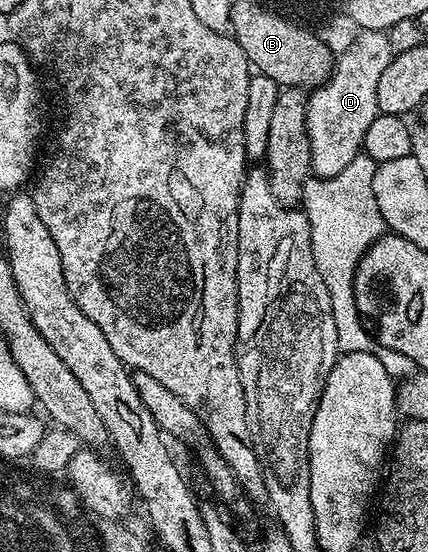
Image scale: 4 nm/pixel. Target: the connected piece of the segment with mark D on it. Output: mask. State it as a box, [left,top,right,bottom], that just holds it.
[307,30,393,178]

